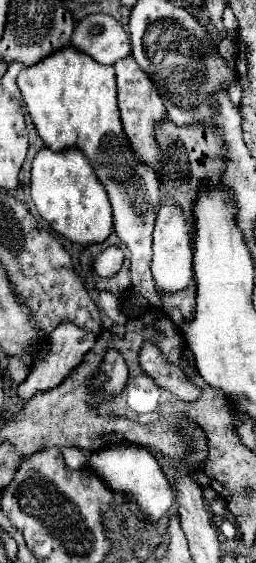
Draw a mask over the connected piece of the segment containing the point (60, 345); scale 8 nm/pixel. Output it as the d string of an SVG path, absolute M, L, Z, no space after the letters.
M62 322L62 324L58 324L58 326L52 330L52 334L50 334L48 358L46 358L44 362L38 362L38 364L30 370L28 378L18 386L18 396L26 402L26 400L32 398L32 394L36 394L38 390L50 390L52 386L58 386L58 384L68 376L68 372L70 372L74 366L78 366L78 362L82 362L84 354L94 346L94 342L96 342L94 334L92 334L92 332L86 332L86 330L80 328L80 326L76 326L76 324L72 324L72 322Z

